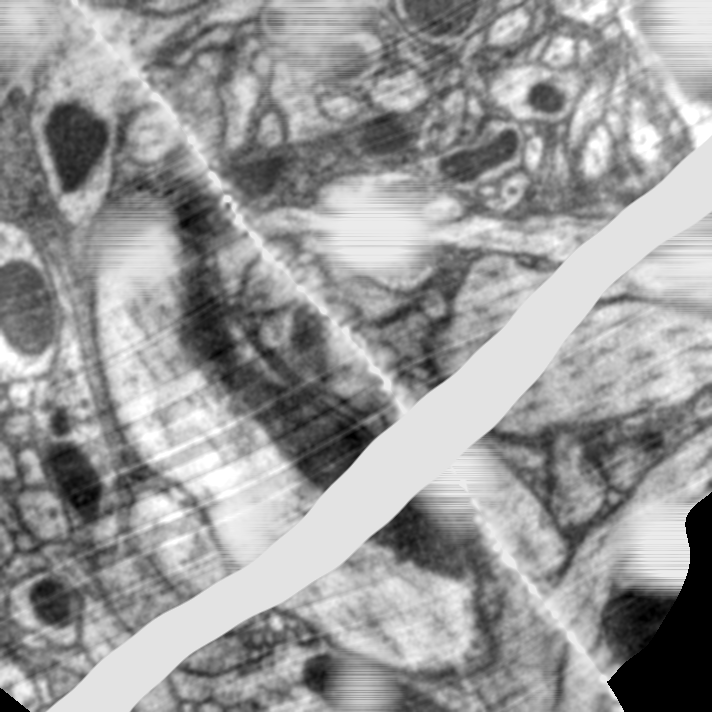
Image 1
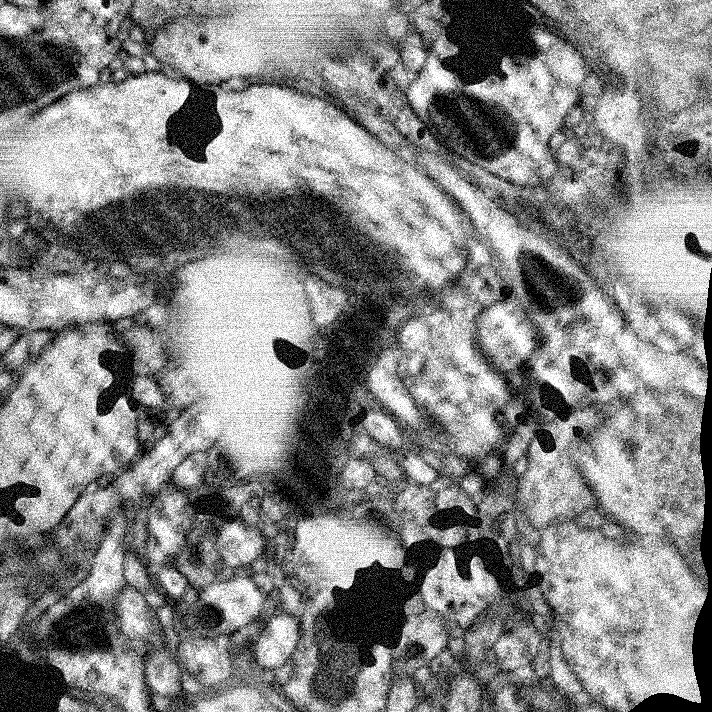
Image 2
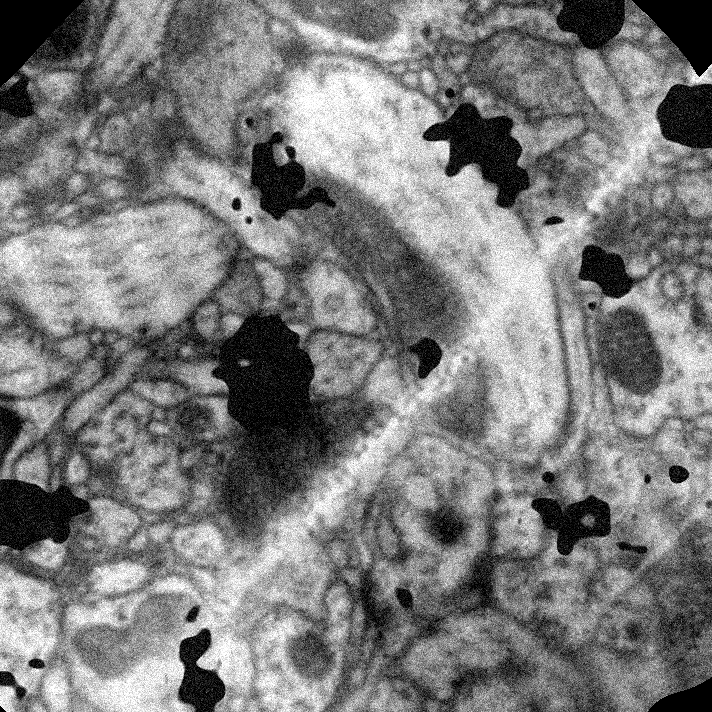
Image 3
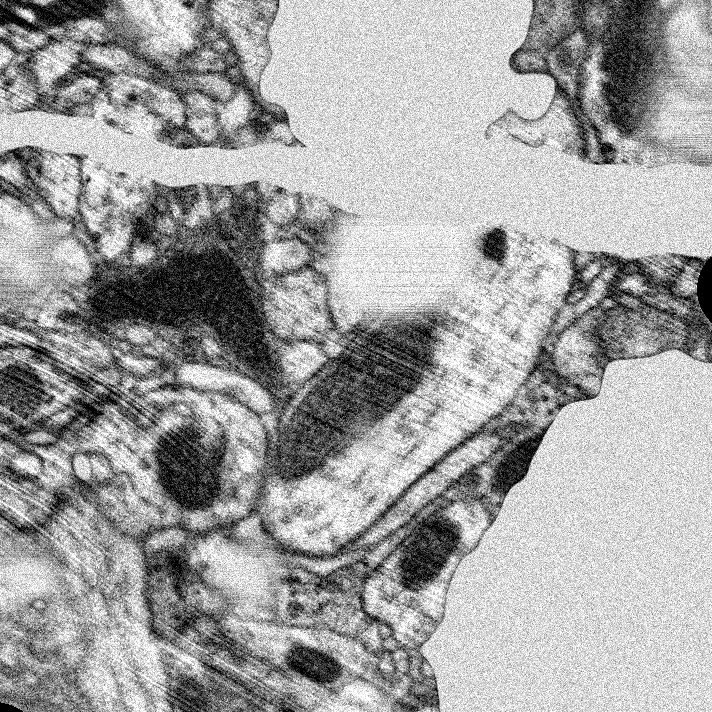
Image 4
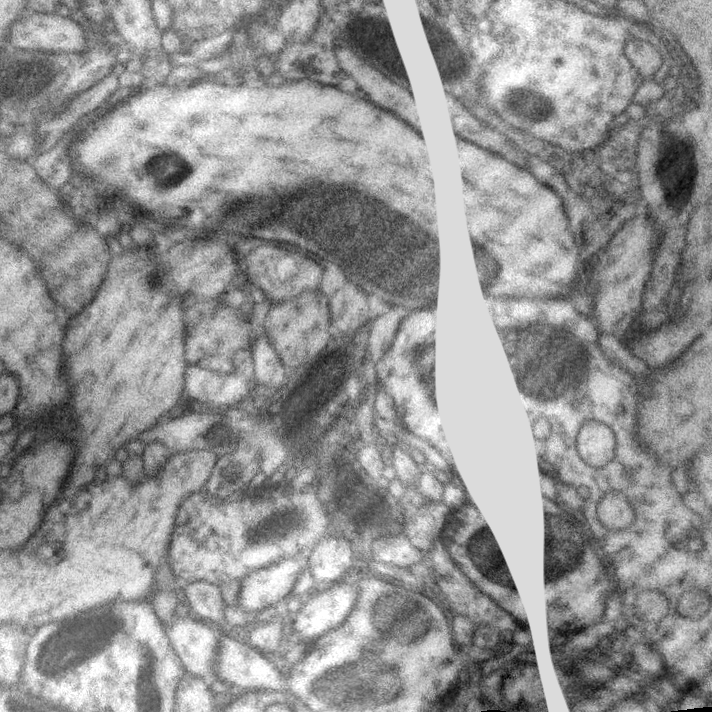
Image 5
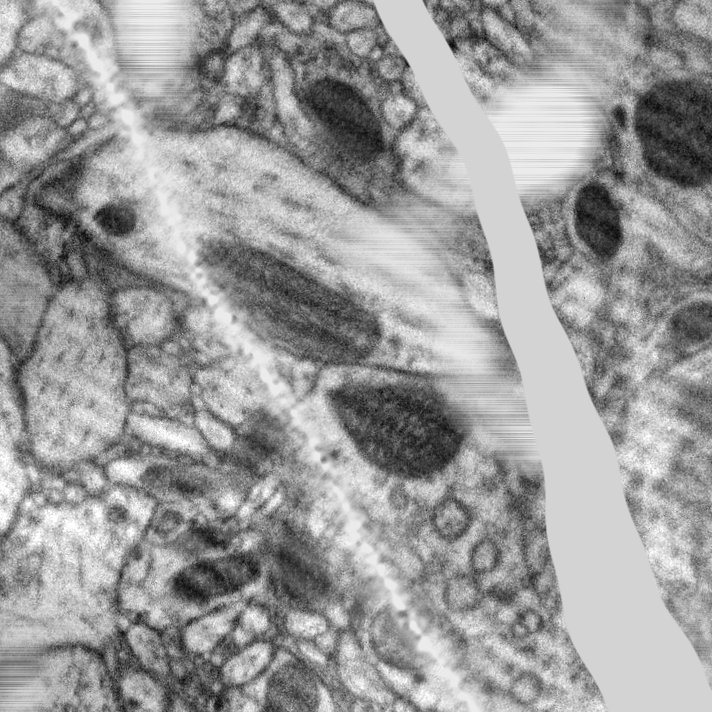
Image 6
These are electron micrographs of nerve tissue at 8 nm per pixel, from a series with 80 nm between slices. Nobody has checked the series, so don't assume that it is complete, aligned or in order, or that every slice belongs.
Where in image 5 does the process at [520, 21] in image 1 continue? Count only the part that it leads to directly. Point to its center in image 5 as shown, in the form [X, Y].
[320, 616]

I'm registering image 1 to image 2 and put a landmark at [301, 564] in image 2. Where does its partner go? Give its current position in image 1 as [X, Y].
[437, 79]

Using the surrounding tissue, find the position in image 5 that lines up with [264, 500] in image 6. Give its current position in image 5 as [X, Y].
[321, 446]

